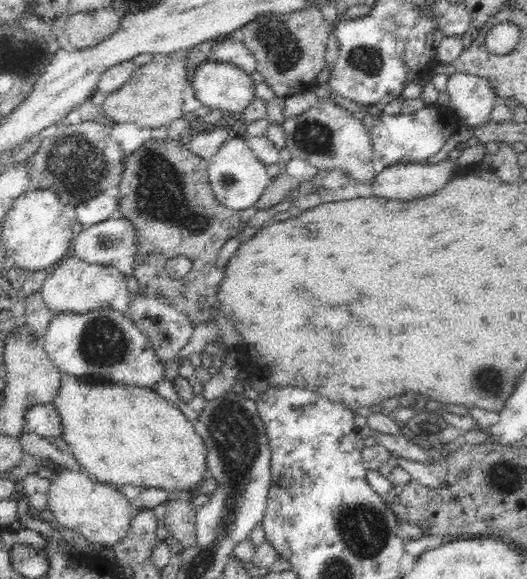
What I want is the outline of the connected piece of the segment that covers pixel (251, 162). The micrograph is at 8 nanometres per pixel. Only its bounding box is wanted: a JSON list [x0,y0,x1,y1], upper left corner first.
[207,137,272,211]

